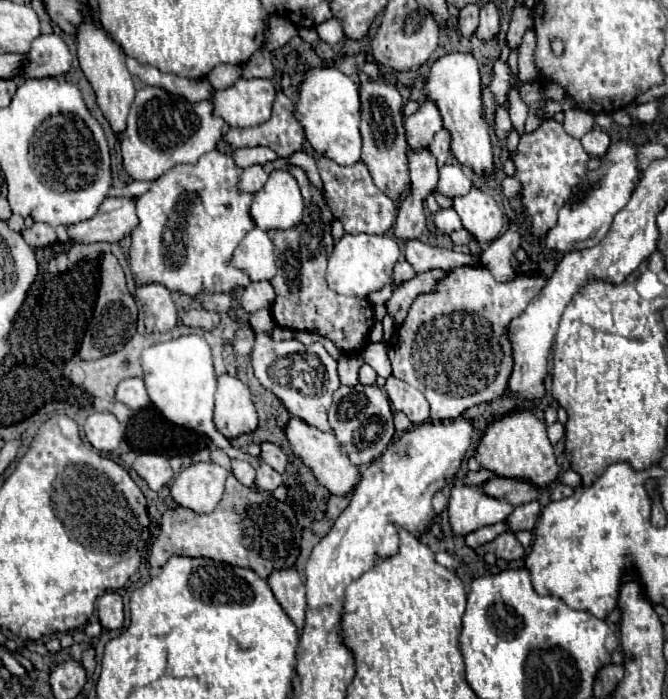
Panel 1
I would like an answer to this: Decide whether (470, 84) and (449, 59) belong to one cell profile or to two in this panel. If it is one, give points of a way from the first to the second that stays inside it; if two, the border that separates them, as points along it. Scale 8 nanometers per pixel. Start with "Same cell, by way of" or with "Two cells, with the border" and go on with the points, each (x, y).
Same cell, by way of (461, 69)

